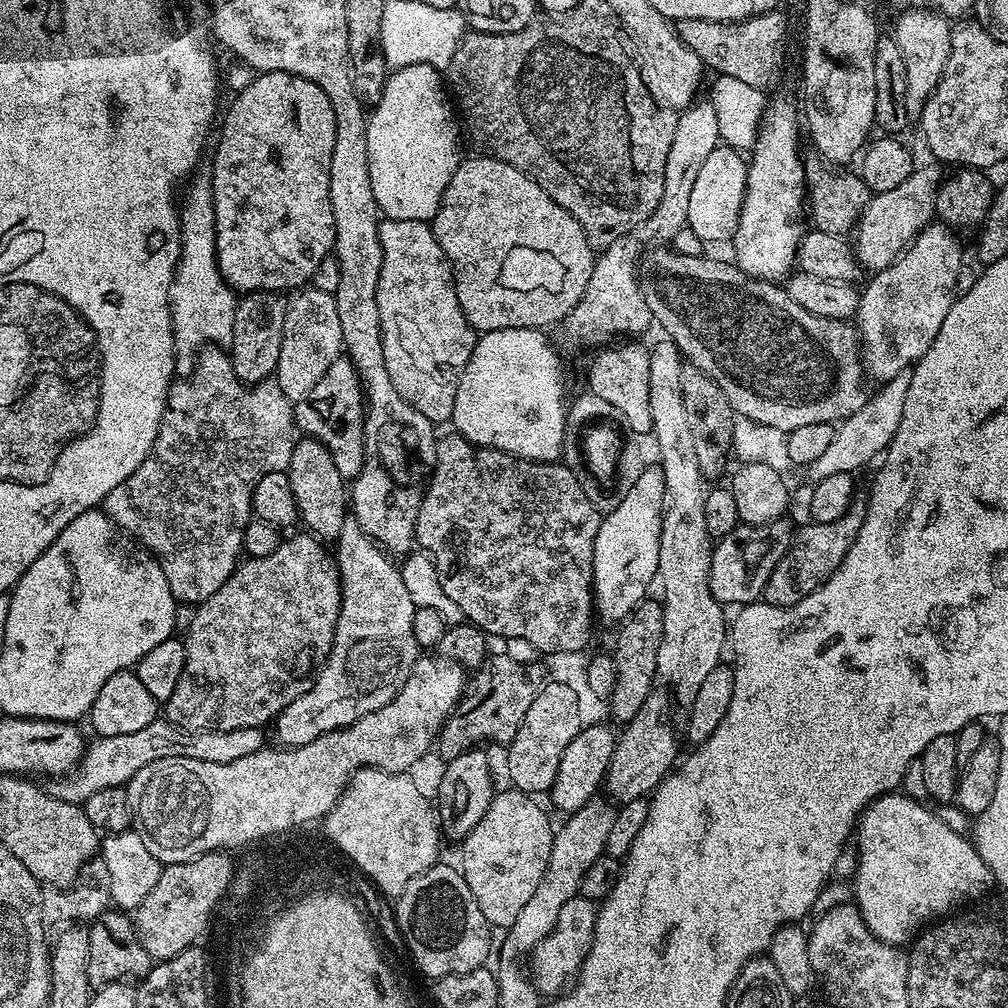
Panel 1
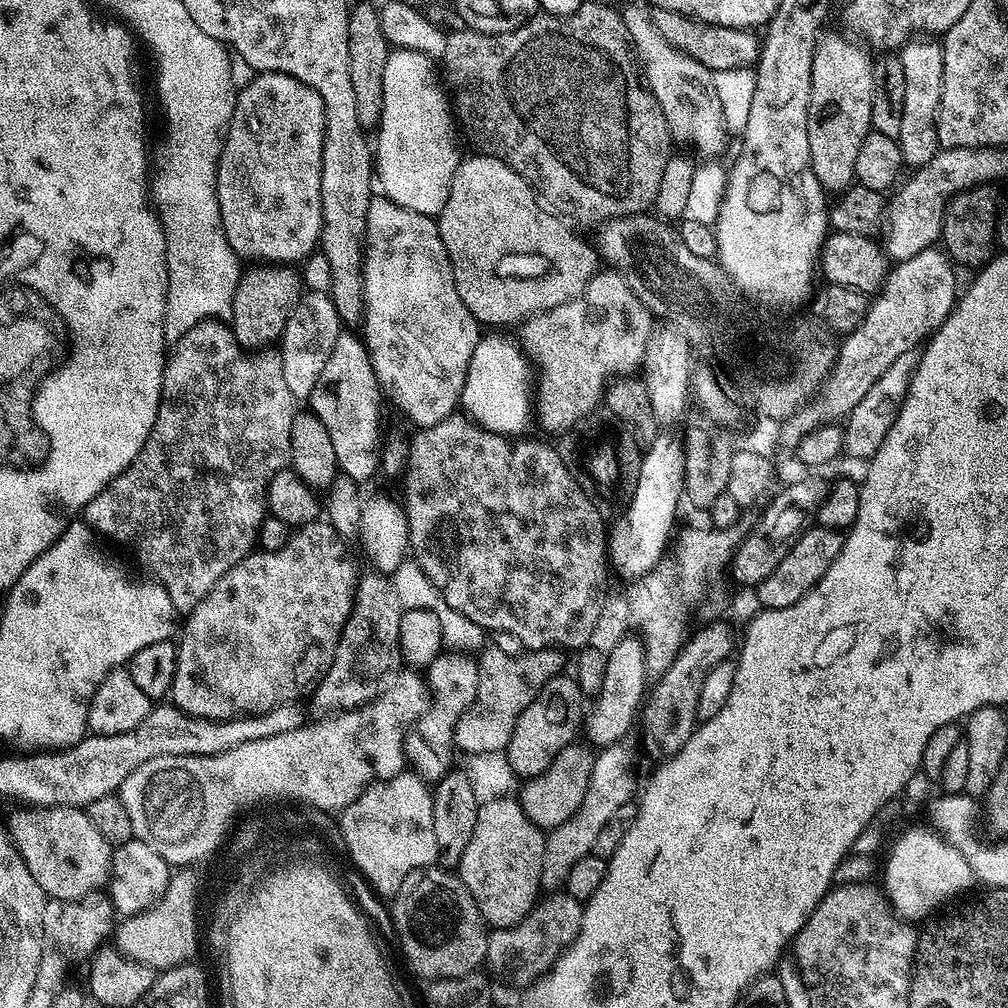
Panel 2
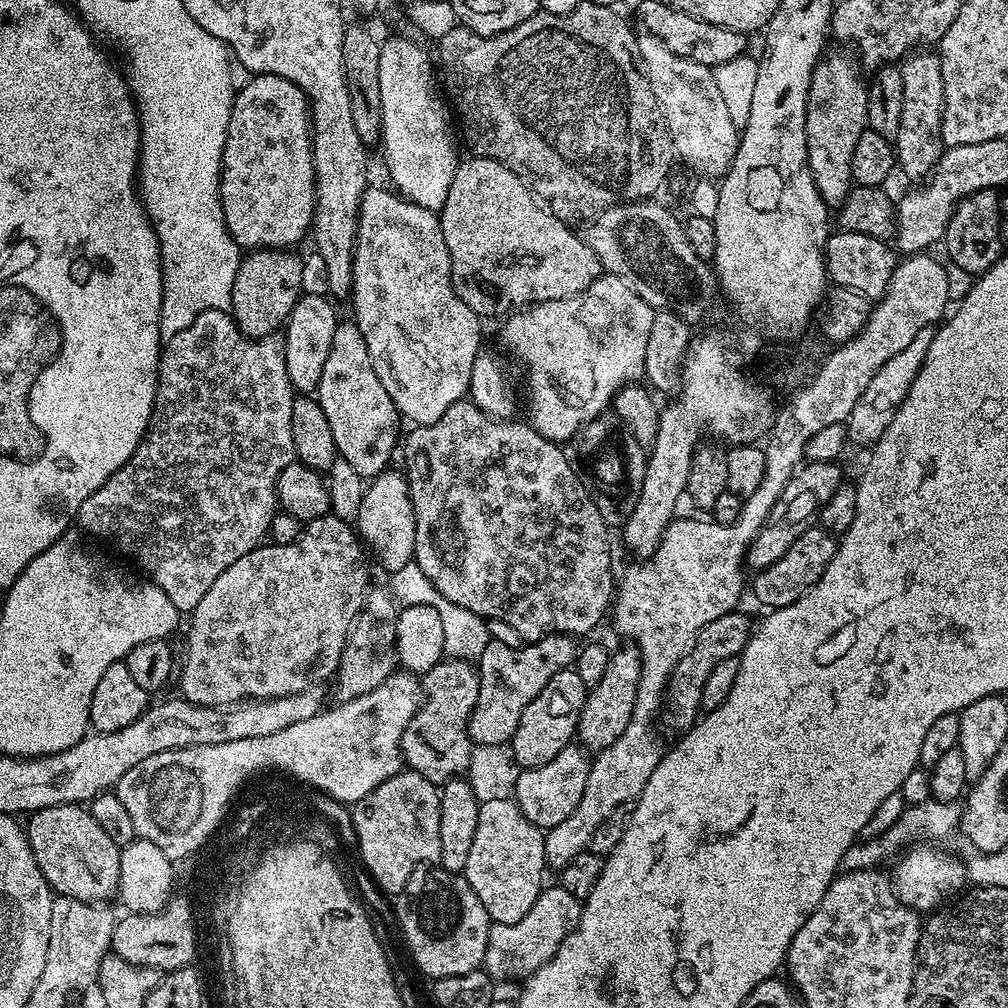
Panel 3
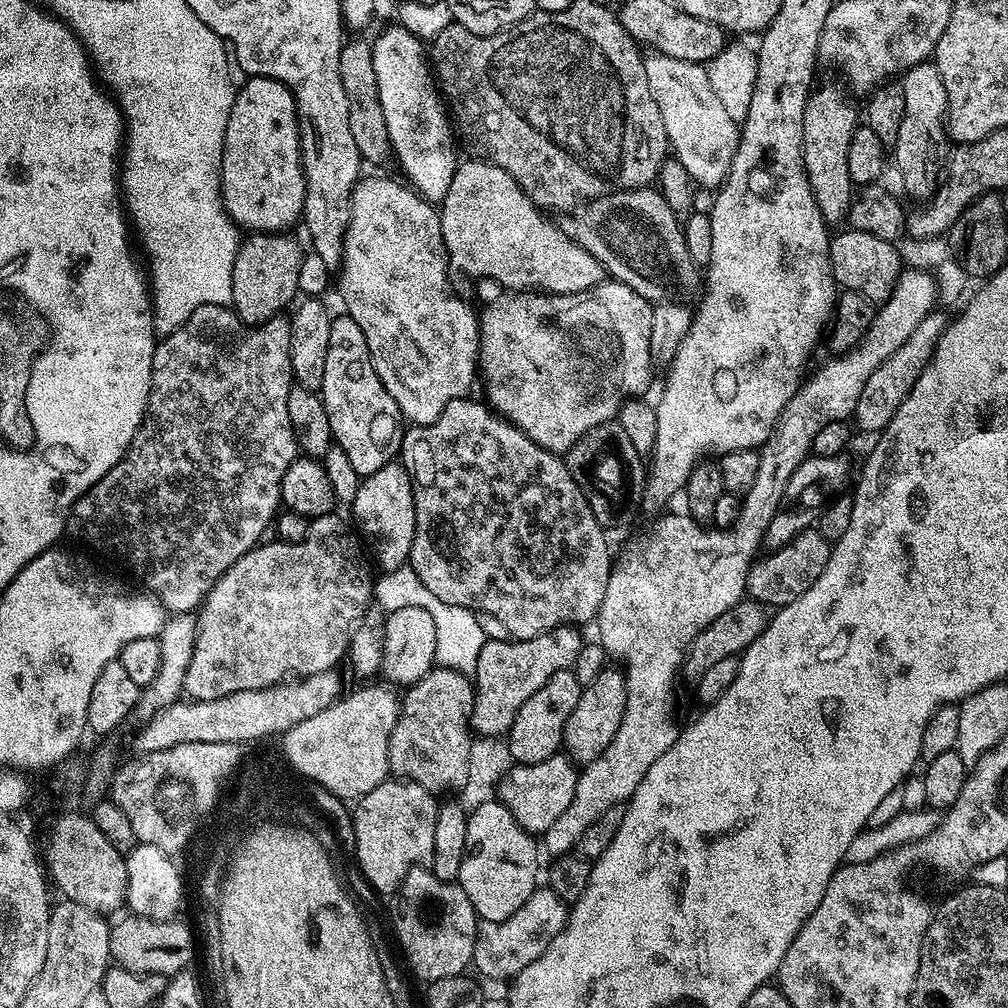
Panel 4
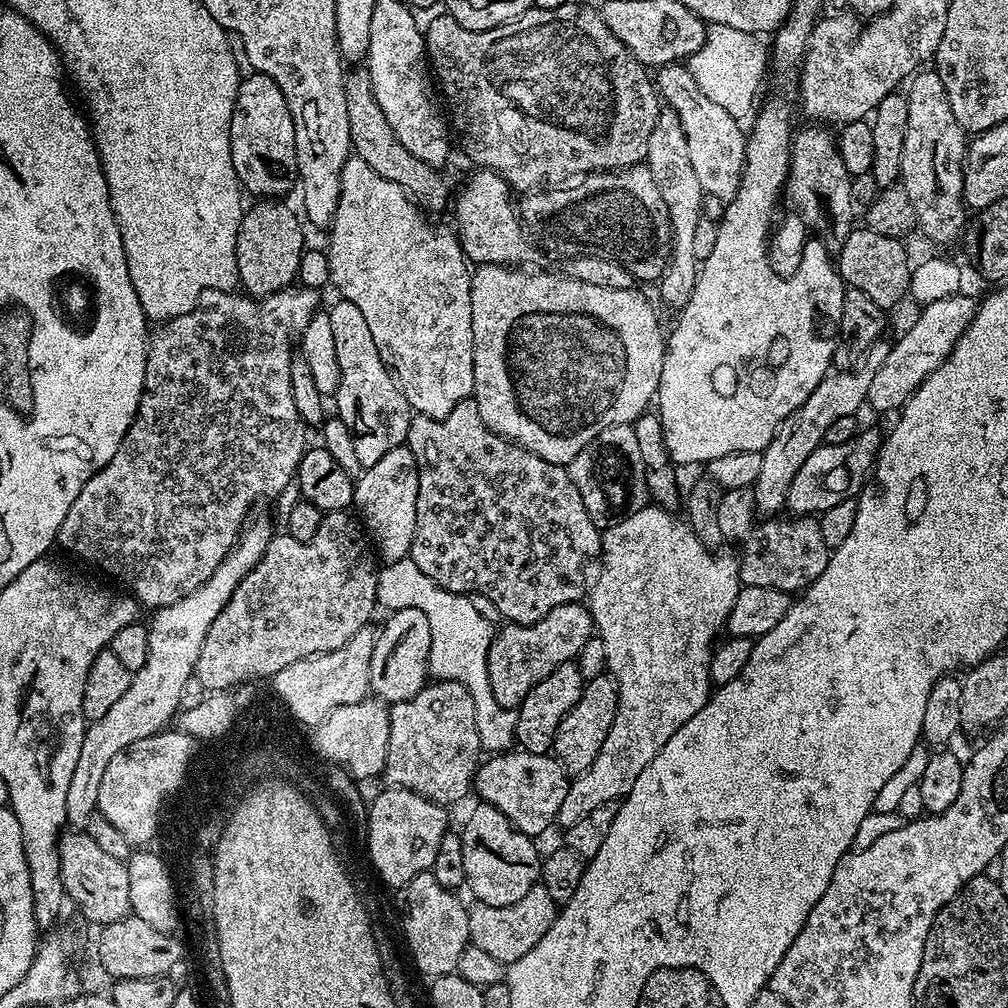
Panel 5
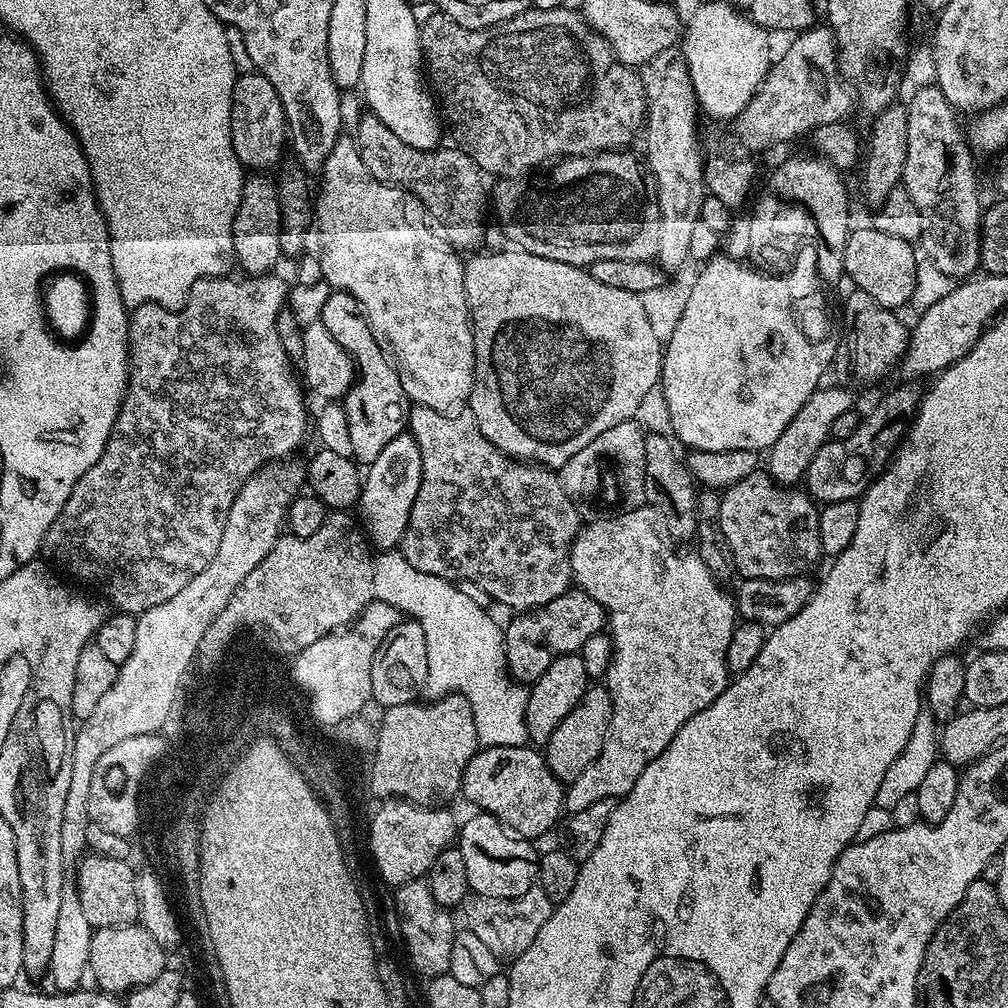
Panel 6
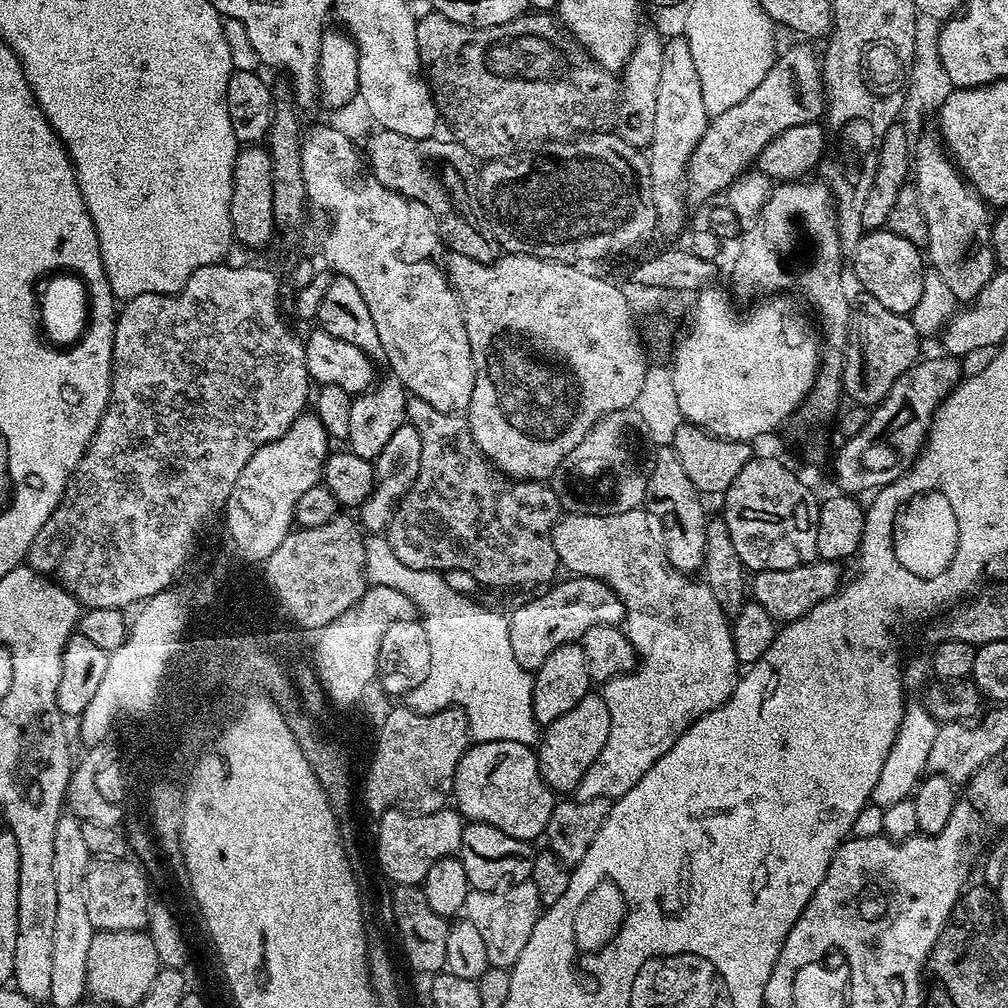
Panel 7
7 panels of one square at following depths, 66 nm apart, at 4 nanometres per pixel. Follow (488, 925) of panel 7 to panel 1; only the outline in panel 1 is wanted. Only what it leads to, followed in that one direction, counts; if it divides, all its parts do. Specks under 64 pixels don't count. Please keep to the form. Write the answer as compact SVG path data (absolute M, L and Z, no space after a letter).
M581 895L570 898L570 902L562 906L562 914L558 914L554 930L534 949L534 955L531 957L532 968L536 971L534 983L541 993L560 994L573 983L592 946L597 911L597 901L588 900Z

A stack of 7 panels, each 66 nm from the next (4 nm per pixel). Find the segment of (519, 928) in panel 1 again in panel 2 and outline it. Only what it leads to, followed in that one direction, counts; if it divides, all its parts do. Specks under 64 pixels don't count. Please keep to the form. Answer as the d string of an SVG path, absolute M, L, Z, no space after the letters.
M606 746L597 753L594 774L590 776L590 786L586 788L586 798L582 798L582 806L578 806L576 813L566 818L566 822L562 822L547 833L544 841L541 889L563 889L574 866L578 866L582 858L593 855L598 834L602 834L606 822L614 818L614 814L618 813L622 806L634 800L638 784L636 788L636 778L630 764L631 758L631 754L624 749L624 746Z

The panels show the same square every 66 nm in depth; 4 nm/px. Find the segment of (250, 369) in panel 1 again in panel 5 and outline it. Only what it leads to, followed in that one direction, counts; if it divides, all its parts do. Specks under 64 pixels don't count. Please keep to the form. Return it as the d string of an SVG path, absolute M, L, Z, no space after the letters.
M264 198L253 208L249 207L240 219L236 239L236 262L238 264L238 284L247 295L253 298L276 296L282 289L296 280L298 262L302 258L306 241L300 229L302 220L280 202Z

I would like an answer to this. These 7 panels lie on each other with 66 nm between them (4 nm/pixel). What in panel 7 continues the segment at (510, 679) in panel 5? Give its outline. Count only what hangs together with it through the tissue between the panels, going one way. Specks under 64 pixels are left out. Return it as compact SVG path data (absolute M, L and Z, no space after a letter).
M572 576L567 579L564 581L561 579L559 582L553 583L547 590L536 594L541 594L541 596L536 596L533 600L518 605L513 610L512 616L507 617L510 650L514 654L518 666L529 670L540 668L542 662L546 662L546 658L550 658L550 654L554 654L554 650L558 650L558 646L579 642L586 634L586 630L590 630L590 626L595 624L616 626L623 621L624 603L616 597L616 591L609 584L605 584L602 580L596 580L592 576Z

